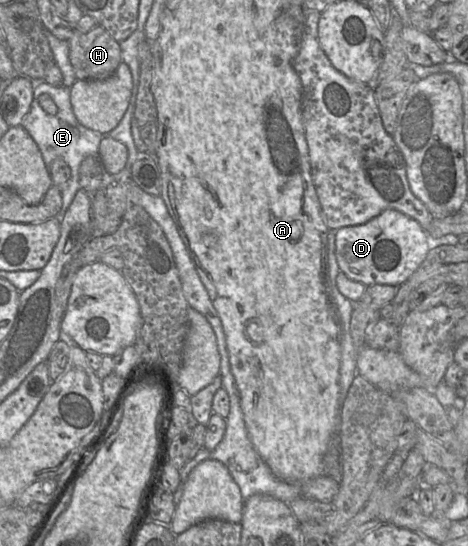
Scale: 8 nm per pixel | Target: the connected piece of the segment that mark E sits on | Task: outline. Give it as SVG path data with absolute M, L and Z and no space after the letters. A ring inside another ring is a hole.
M44 80L33 81L36 82L33 93L34 100L31 104L29 112L23 118L20 126L22 126L29 133L29 135L37 144L48 171L53 160L56 158L62 158L68 164L71 170L70 178L68 179L67 183L63 184L63 189L61 189L61 210L54 217L61 222L77 191L81 188L79 184L80 165L87 156L97 155L99 143L103 138L103 134L88 129L77 121L70 101L70 88L63 86L55 87L48 84ZM43 94L48 95L56 105L57 112L55 115L50 115L42 109L38 99L40 95Z

